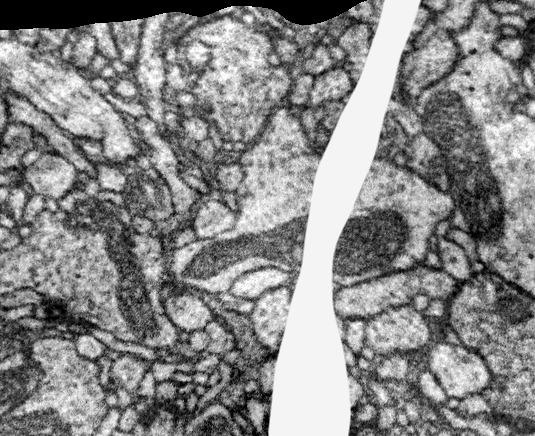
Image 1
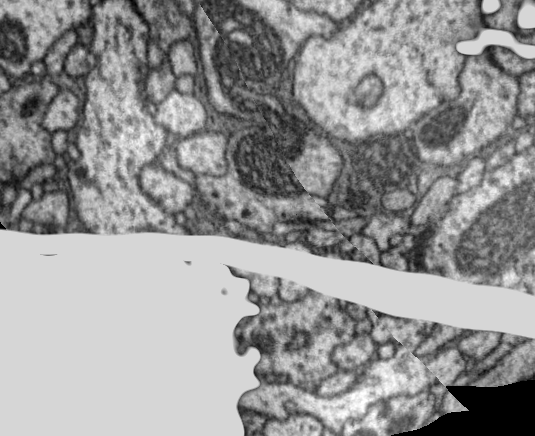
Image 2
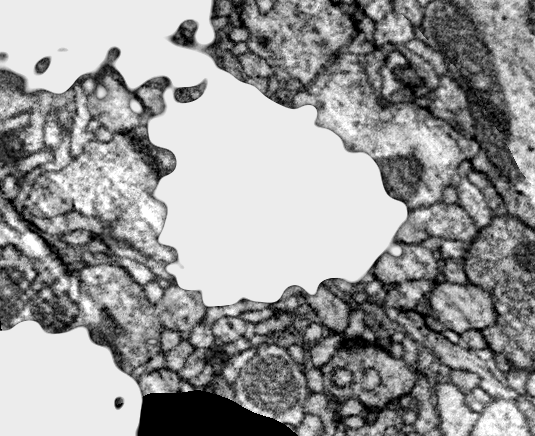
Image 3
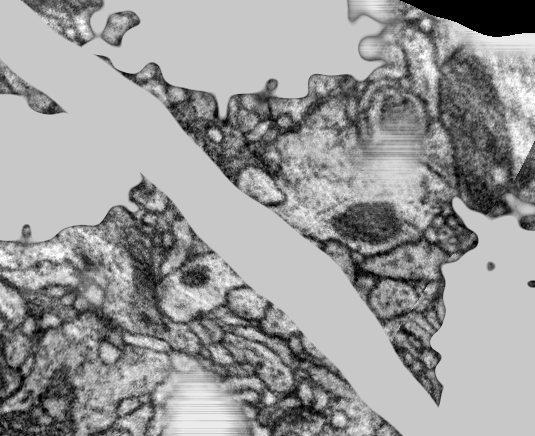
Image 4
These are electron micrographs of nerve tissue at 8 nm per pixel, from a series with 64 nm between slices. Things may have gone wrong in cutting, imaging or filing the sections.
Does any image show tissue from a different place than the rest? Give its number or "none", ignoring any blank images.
2

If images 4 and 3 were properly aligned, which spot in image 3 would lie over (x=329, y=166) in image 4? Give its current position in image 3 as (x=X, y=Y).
(x=343, y=124)

